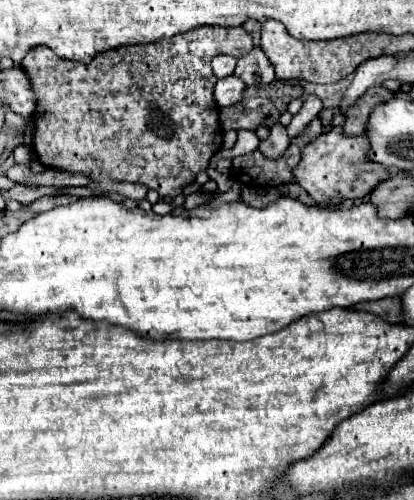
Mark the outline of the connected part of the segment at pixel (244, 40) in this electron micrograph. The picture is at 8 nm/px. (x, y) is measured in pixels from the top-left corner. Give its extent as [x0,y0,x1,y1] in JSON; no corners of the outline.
[22,26,252,198]

